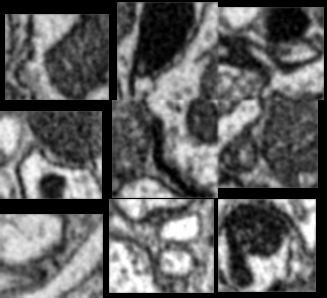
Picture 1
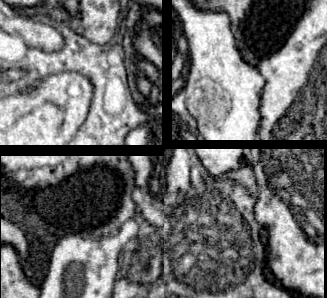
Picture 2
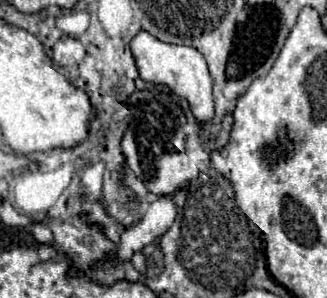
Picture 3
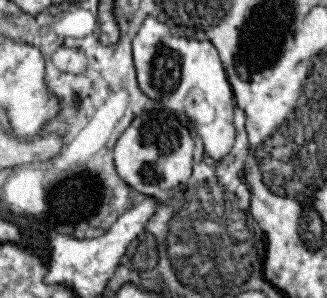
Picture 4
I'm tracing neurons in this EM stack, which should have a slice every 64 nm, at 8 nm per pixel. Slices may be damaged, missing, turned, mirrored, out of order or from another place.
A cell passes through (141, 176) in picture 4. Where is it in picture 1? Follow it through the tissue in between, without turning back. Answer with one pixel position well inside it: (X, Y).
(252, 252)

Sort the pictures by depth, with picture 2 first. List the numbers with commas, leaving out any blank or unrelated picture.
2, 4, 1, 3

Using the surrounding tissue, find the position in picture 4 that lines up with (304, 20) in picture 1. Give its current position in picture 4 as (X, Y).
(90, 202)

